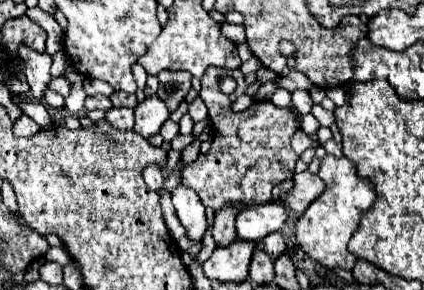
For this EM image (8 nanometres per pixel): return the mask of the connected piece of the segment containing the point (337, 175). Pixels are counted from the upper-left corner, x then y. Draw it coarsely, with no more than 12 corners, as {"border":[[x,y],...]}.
{"border":[[322,157],[326,189],[296,221],[300,249],[350,271],[346,245],[376,195],[346,157]]}

